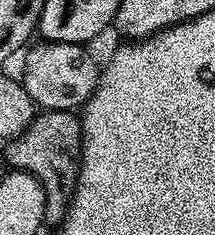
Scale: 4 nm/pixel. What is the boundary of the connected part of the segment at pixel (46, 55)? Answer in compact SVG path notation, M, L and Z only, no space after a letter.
M40 41L37 47L27 48L22 82L37 108L45 111L71 111L83 108L94 93L101 68L96 67L87 46L79 43L50 43Z

